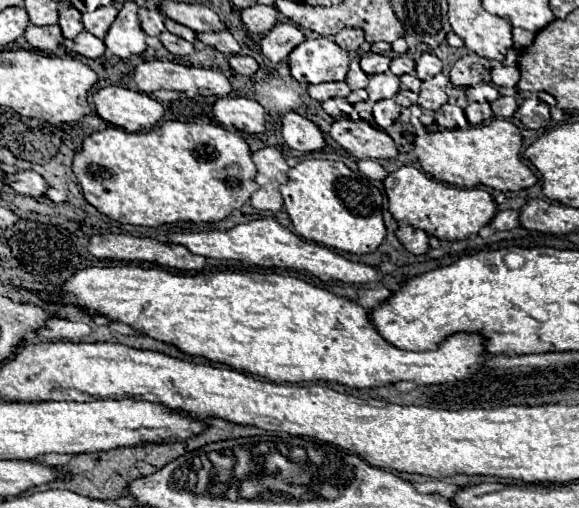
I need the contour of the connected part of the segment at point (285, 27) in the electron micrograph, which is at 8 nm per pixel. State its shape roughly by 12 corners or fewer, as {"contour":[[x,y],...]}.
{"contour":[[278,22],[262,38],[270,62],[284,60],[304,40],[292,22]]}

